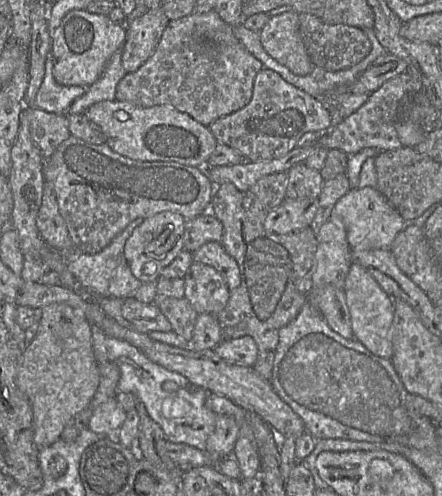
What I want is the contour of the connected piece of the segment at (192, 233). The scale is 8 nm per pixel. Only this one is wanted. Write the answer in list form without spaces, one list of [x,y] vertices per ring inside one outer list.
[[[205,212],[186,220],[184,248],[193,252],[210,241],[221,243],[222,236],[223,225],[220,220],[211,212]]]

